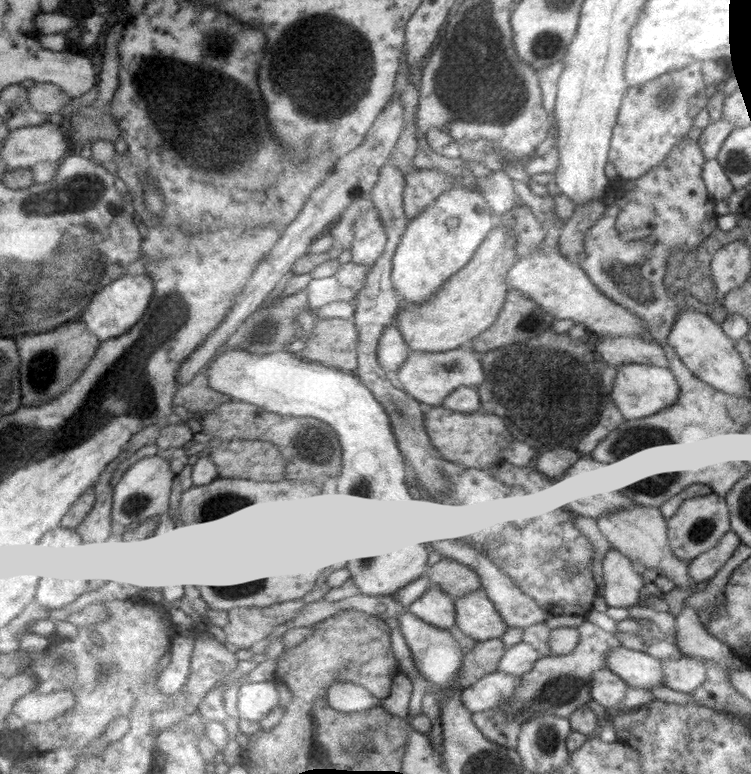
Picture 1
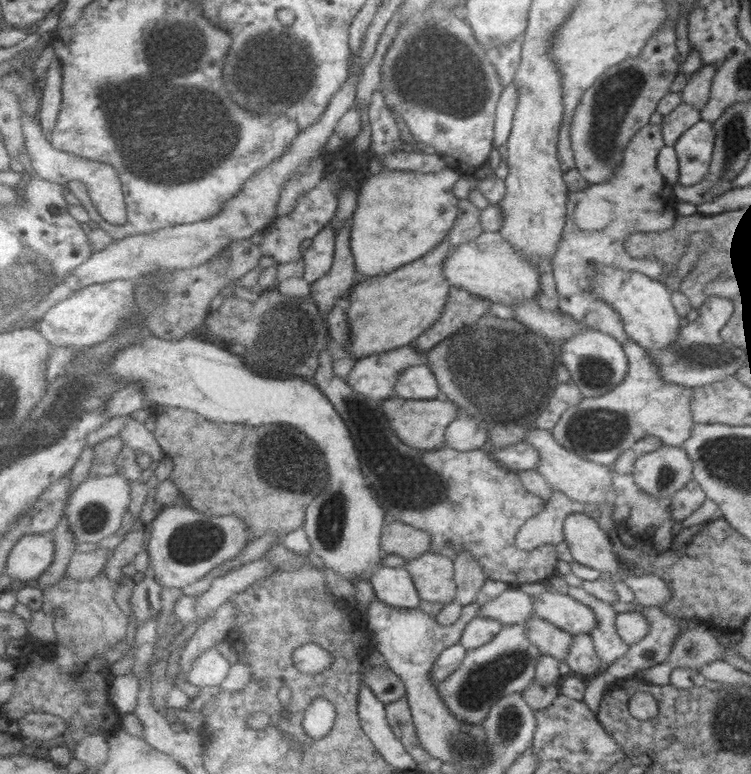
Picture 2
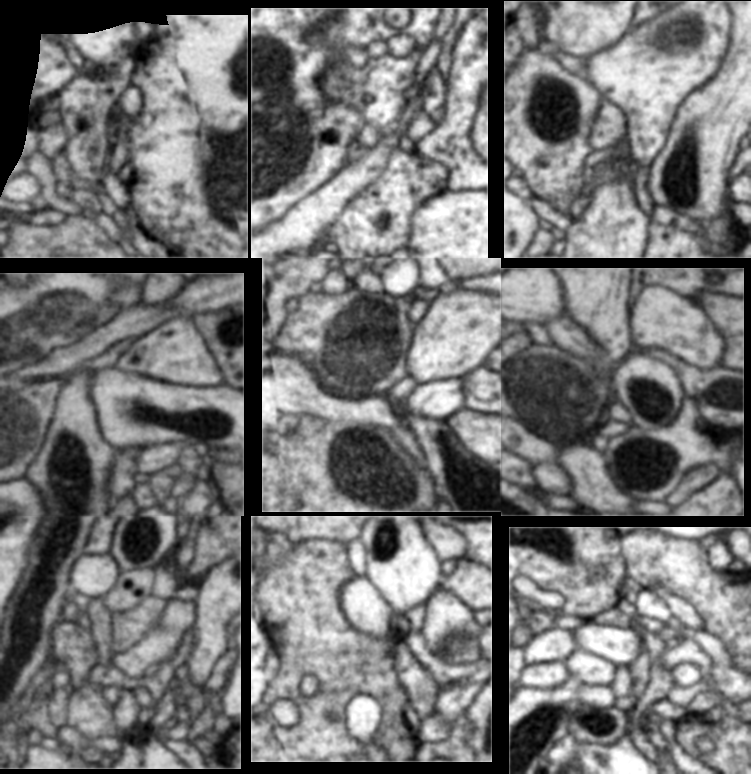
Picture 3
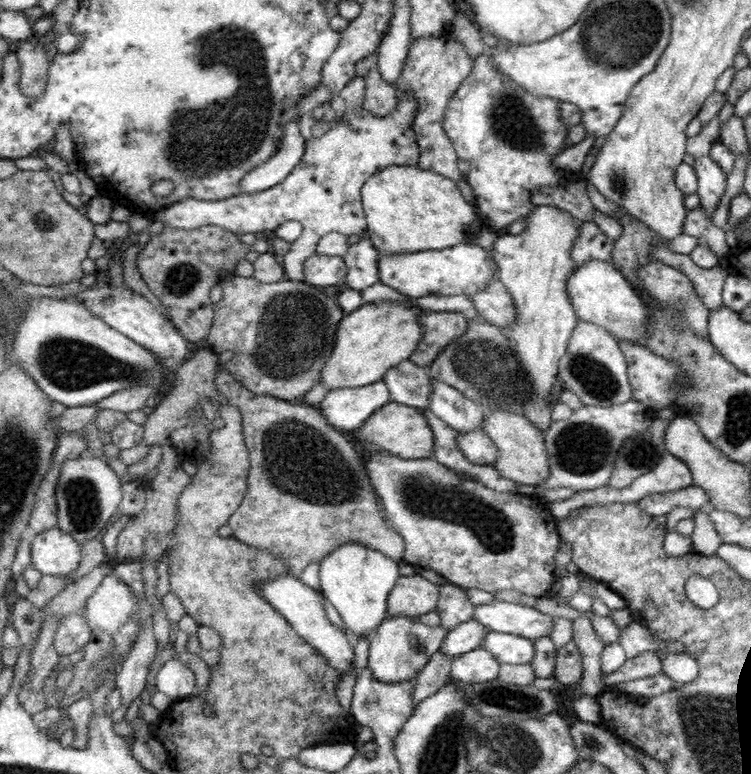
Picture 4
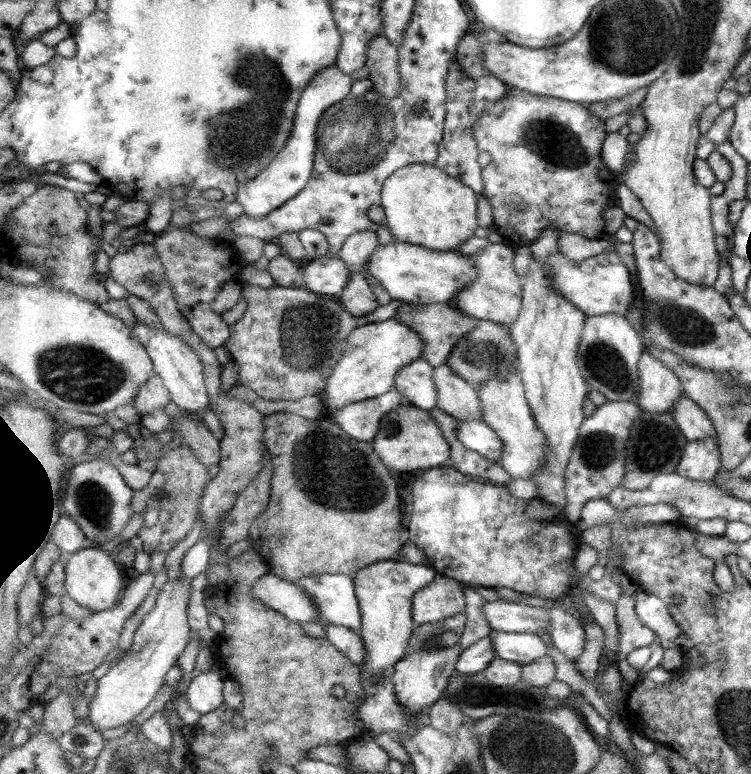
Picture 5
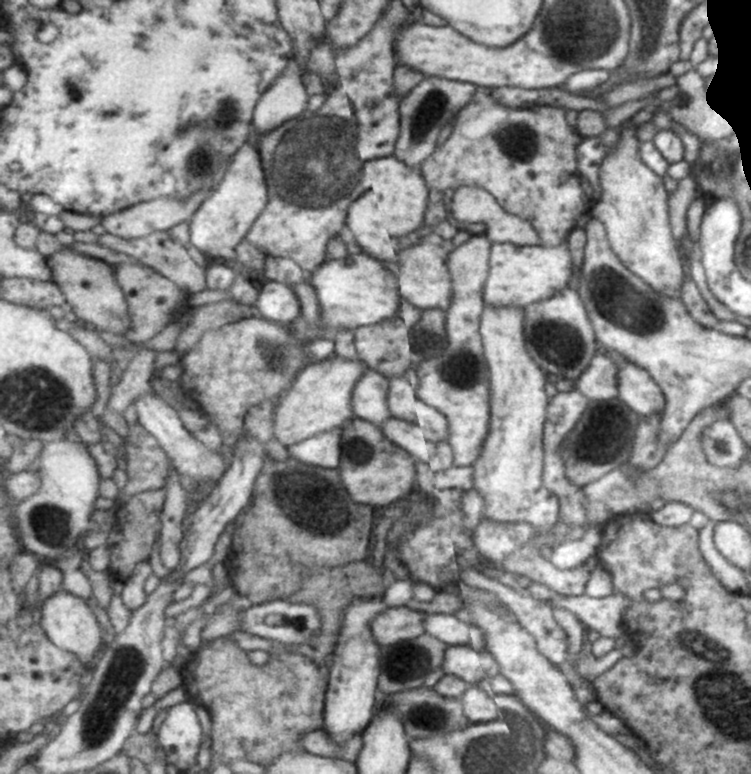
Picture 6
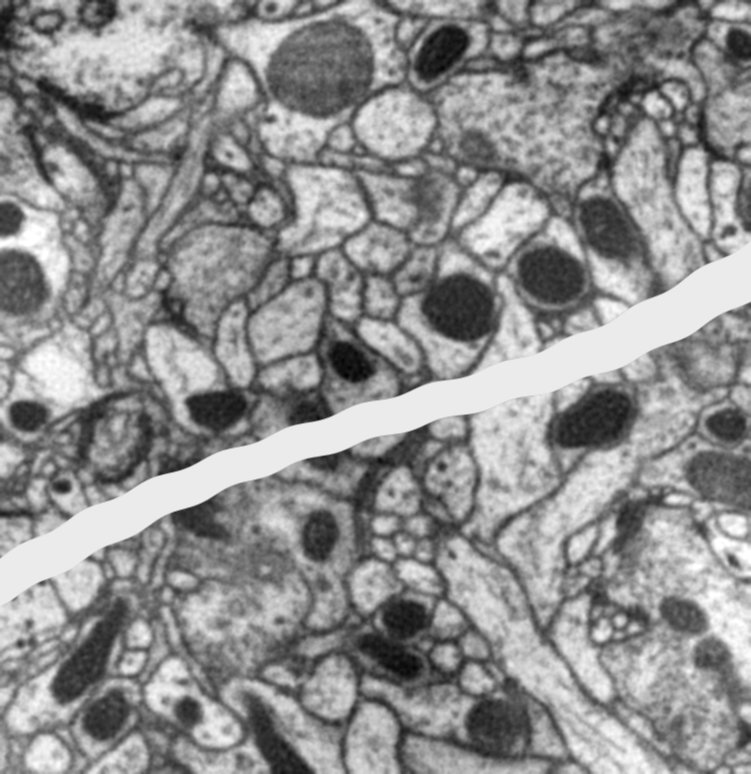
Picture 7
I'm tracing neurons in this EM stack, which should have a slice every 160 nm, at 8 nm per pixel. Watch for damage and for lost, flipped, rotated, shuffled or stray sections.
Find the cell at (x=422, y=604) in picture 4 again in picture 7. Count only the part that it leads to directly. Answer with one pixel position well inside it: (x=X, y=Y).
(x=370, y=586)

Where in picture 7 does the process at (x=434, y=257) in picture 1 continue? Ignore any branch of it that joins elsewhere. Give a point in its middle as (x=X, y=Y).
(x=396, y=126)

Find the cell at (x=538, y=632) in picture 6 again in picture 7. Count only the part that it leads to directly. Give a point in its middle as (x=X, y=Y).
(x=571, y=632)

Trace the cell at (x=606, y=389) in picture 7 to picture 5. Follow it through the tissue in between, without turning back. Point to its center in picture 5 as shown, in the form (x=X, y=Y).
(x=658, y=444)

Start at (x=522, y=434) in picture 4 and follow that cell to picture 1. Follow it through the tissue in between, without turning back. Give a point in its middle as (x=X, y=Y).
(x=641, y=532)

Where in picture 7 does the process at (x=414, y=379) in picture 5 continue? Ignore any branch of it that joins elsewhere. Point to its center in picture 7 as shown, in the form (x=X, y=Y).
(x=348, y=285)

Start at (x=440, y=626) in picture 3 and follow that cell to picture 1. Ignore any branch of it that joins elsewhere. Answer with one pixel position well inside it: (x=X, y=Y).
(x=434, y=606)

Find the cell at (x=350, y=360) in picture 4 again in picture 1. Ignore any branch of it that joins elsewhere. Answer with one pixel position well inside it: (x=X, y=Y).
(x=472, y=300)

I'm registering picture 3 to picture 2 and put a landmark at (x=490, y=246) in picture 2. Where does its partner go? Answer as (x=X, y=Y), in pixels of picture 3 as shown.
(x=559, y=279)

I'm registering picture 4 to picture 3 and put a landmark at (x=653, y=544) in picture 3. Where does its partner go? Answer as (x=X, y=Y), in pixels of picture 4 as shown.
(x=589, y=528)

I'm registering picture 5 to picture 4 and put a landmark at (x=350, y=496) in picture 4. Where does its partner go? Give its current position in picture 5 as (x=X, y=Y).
(x=377, y=504)

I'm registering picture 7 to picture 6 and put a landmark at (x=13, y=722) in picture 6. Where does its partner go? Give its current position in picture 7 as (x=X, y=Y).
(x=7, y=654)

